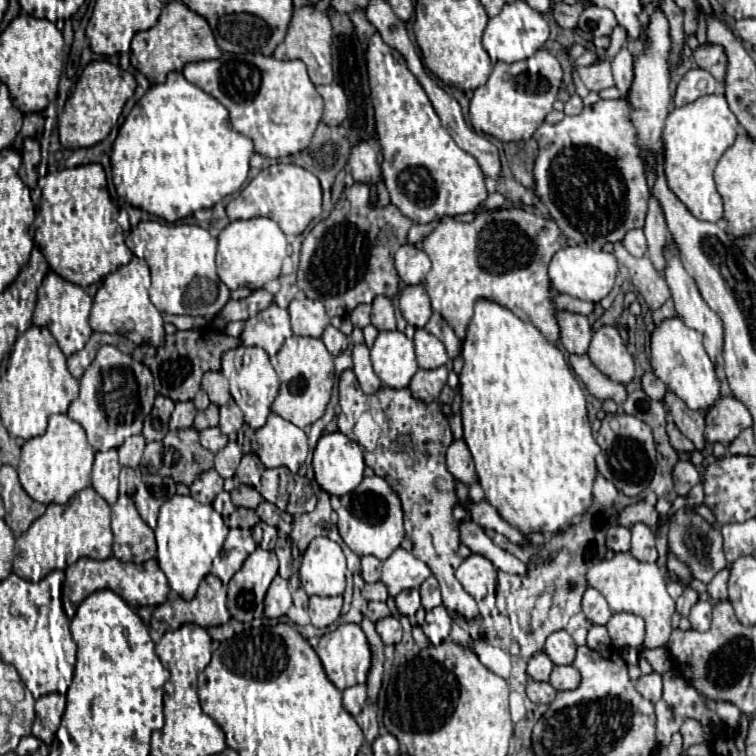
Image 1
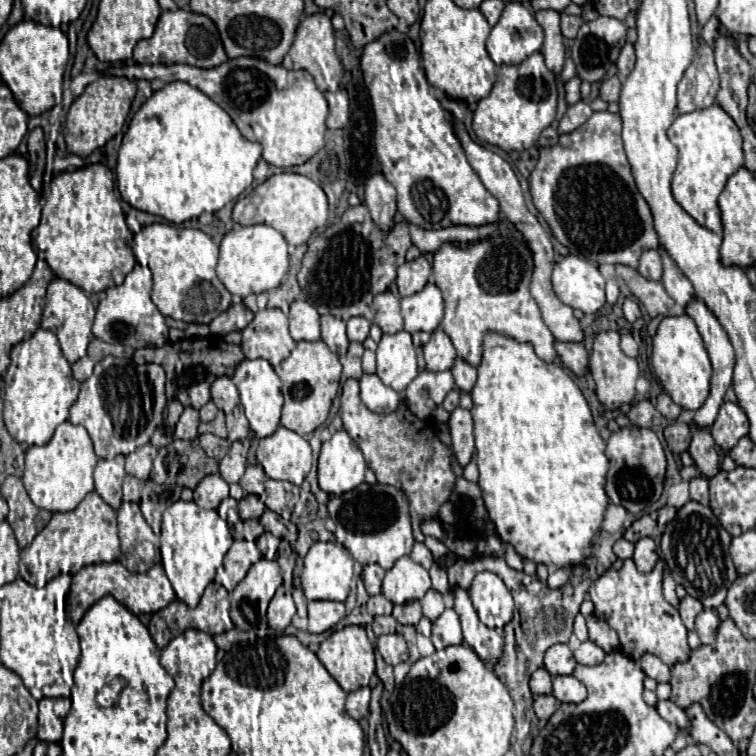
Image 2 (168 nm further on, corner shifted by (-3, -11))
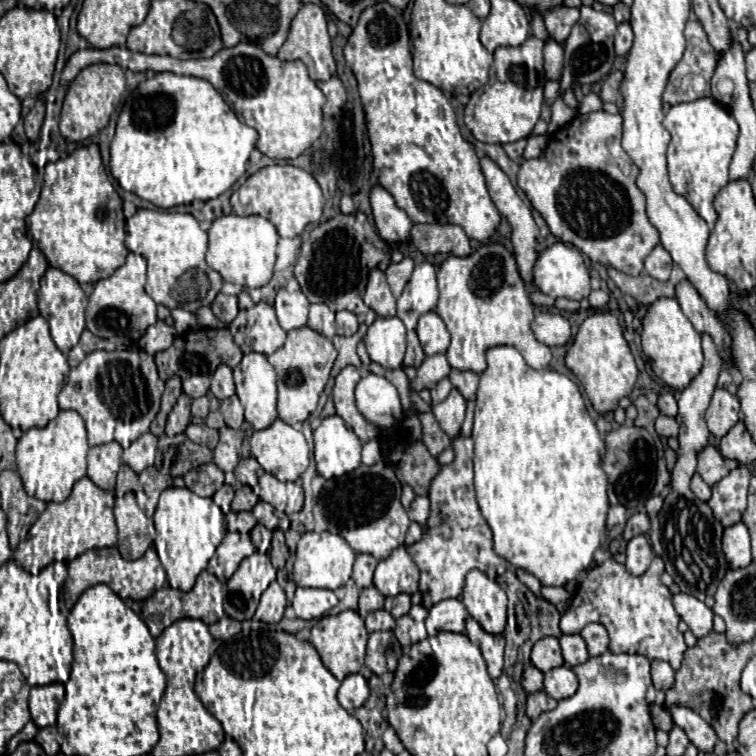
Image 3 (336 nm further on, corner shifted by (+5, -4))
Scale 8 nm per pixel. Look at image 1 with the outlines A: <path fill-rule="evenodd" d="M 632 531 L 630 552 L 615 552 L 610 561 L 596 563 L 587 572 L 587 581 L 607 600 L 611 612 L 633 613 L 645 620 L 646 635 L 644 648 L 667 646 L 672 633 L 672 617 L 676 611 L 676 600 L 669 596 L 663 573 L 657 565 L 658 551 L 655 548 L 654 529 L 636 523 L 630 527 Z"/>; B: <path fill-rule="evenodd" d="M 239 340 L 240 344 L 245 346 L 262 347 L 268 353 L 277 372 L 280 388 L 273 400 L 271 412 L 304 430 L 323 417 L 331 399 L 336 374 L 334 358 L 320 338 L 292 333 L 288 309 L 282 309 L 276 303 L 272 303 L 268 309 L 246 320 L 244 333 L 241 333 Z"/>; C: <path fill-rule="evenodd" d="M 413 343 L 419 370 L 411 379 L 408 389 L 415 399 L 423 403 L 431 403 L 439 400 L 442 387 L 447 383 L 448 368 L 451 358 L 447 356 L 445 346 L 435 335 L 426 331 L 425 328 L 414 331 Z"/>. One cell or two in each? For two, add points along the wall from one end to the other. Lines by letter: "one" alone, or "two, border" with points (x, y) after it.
A: two, border (629, 552), (643, 562), (655, 563)
B: two, border (293, 334), (284, 341), (271, 358)
C: two, border (448, 365), (430, 369), (419, 368)

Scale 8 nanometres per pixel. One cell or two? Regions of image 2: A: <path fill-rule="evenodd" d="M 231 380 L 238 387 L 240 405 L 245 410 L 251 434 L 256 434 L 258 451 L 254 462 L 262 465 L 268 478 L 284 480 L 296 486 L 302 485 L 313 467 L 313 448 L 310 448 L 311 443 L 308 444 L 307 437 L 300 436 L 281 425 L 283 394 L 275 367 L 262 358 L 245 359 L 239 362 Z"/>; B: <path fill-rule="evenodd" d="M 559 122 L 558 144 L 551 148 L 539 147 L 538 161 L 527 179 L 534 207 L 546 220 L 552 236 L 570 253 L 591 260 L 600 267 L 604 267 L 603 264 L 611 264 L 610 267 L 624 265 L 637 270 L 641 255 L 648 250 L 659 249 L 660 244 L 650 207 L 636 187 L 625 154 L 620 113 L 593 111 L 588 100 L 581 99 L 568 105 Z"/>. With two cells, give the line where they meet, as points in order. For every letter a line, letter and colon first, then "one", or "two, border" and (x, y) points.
A: two, border (280, 424), (270, 435), (257, 440)
B: two, border (593, 111), (578, 127), (559, 135)

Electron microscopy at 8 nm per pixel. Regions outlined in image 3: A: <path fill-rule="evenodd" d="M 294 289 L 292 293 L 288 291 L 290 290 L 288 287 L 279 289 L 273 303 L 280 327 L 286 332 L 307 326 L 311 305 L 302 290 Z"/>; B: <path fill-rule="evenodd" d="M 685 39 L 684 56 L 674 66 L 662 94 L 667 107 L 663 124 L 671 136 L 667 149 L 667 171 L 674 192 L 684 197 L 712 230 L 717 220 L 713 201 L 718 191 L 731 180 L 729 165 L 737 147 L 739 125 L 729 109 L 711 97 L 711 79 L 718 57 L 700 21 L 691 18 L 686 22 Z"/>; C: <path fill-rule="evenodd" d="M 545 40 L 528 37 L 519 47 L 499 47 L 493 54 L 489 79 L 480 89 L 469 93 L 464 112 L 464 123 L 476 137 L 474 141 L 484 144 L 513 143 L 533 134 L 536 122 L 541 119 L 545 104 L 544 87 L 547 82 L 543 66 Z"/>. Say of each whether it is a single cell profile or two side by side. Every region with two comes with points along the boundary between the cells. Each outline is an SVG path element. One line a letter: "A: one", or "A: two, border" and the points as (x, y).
A: one
B: two, border (710, 97), (704, 96), (667, 107)
C: one

